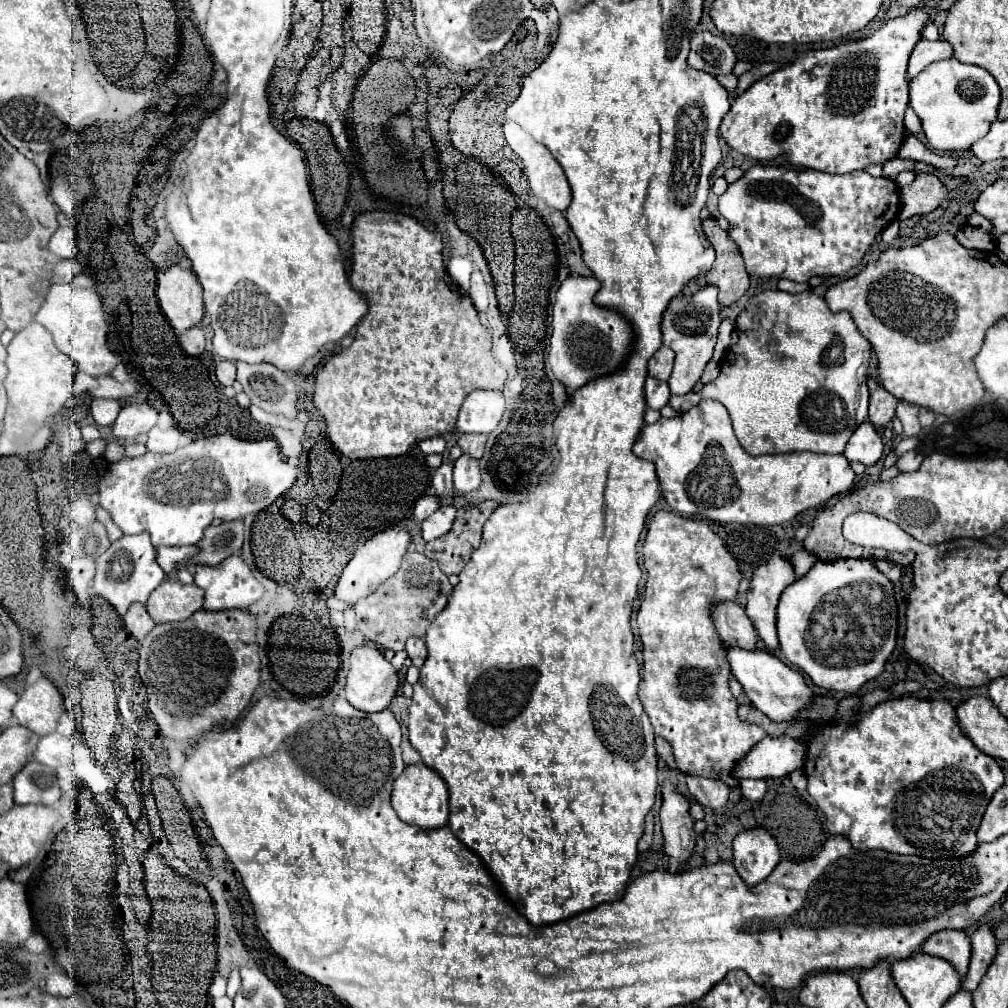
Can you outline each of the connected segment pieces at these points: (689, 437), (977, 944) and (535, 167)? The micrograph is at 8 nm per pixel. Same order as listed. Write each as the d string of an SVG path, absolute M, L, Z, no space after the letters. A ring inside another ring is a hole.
M704 399L674 419L662 417L652 425L644 425L634 453L656 465L662 497L674 513L684 517L700 515L722 525L776 525L790 521L798 513L820 507L830 497L846 491L856 477L848 459L840 453L748 455L734 435L726 407L714 399ZM704 457L706 469L698 469ZM740 473L744 479L740 479Z
M986 923L980 925L972 933L972 959L970 959L968 975L962 983L964 989L968 989L968 991L976 989L980 979L986 975L992 959L996 957L996 951L998 951L998 939L994 935L994 927L986 925Z
M504 123L504 133L506 133L506 139L514 145L514 153L524 161L524 171L528 175L528 183L530 183L530 189L532 193L546 201L548 207L556 209L556 211L566 211L568 205L570 205L570 199L572 199L572 193L570 193L570 185L566 181L566 175L560 167L560 163L552 157L552 153L538 141L534 141L528 133L524 133L522 129L518 129L518 125L512 125L512 123Z

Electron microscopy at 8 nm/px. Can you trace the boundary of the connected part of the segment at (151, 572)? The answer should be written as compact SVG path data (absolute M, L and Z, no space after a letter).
M124 535L110 545L110 549L98 557L96 561L96 577L94 577L94 591L96 595L104 597L120 615L134 601L146 603L148 595L162 583L164 571L156 561L156 547L150 543L148 535Z

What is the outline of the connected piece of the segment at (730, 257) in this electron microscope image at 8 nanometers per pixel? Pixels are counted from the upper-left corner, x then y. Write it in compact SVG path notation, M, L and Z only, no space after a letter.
M710 217L702 221L702 229L716 249L716 263L712 271L708 275L702 275L698 281L714 285L718 289L720 307L730 307L746 293L750 287L750 277L746 273L738 247L728 239L726 231L720 229L716 219Z

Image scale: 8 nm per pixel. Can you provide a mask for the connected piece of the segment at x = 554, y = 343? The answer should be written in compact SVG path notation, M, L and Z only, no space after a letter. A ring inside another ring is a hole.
M570 275L556 293L556 303L552 309L552 337L550 337L546 363L550 371L562 381L568 395L572 395L572 391L582 387L588 379L614 371L632 347L632 329L628 327L628 321L614 311L594 305L592 295L596 295L598 289L600 283L594 277ZM582 305L584 305L584 313L582 313Z

